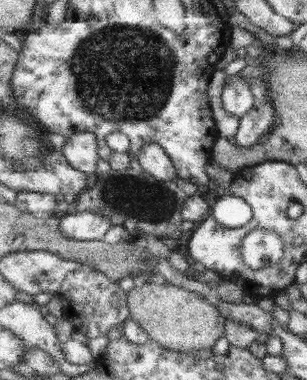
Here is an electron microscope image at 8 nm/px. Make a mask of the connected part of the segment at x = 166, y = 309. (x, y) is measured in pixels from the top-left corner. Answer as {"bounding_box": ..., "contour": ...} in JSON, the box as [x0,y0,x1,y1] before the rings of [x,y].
{"bounding_box":[128,282,226,352],"contour":[[[147,282],[128,292],[131,318],[140,323],[150,338],[164,347],[180,352],[211,349],[220,337],[226,335],[226,319],[215,304],[210,304],[202,295],[188,291],[168,282]]]}

